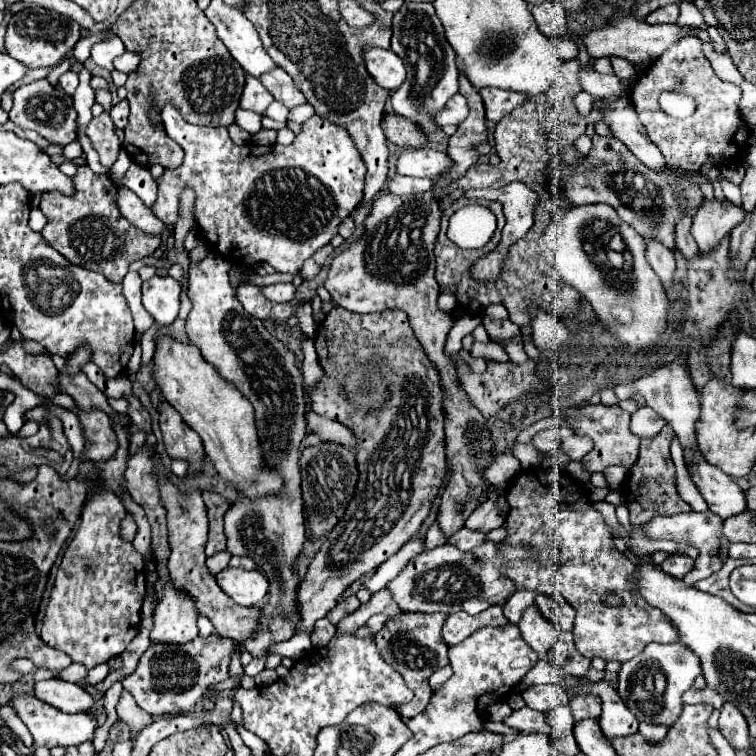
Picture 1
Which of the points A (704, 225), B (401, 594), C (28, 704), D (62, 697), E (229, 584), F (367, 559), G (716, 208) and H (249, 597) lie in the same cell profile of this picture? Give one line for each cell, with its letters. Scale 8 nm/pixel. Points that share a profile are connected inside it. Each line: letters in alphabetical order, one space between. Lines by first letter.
A G
B
C
D
E H
F

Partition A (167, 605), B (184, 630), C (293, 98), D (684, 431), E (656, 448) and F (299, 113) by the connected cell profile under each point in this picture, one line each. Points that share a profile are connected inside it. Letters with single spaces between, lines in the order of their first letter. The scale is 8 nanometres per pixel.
A B
C
D
E
F

